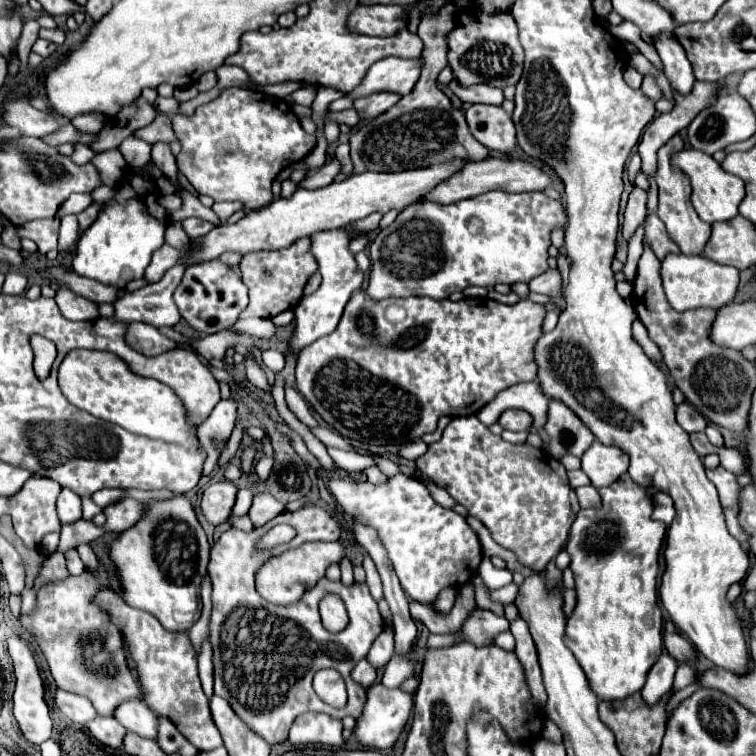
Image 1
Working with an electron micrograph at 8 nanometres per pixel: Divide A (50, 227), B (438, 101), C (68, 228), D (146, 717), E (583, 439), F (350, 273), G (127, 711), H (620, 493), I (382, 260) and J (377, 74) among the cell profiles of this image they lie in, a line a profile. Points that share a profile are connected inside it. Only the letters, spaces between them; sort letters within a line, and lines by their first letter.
A
B
C
D G
E
F
H
I
J

